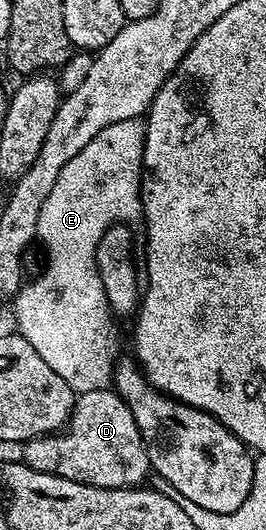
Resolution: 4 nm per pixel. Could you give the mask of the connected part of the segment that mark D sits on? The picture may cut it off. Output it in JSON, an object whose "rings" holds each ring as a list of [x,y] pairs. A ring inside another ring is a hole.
{"rings":[[[114,388],[94,390],[80,395],[75,400],[74,409],[68,419],[67,426],[53,435],[30,439],[22,446],[21,461],[35,472],[49,473],[53,476],[65,477],[66,480],[77,480],[95,488],[127,488],[140,486],[151,473],[151,462],[145,449],[140,430],[133,420],[133,413]]]}

